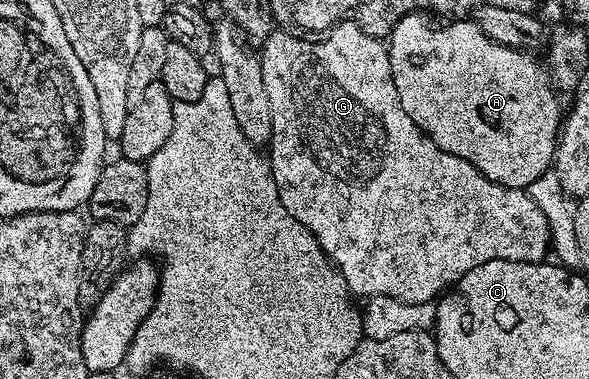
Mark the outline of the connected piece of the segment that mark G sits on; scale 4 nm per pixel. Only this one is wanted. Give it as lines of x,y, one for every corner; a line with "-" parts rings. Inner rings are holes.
339,22
320,40
306,40
289,32
274,32
269,35
264,46
260,47
259,57
263,86
266,88
271,110
271,136
267,143
267,161
275,180
275,188
279,192
279,200
283,208
287,208
289,215
317,238
326,259
340,274
341,281
345,283
345,289
350,295
365,294
364,296
369,298
387,296
410,304
429,304
442,292
448,291
471,268
479,268
479,264
487,264
491,260
546,261
548,254
545,253
549,250
551,226
545,215
537,209
532,197
525,190
512,190
509,186
500,186
498,182
487,180
467,160
437,149
421,133
421,129
402,112
401,106
397,103
397,93
391,76
389,51
382,39
373,38
353,22

